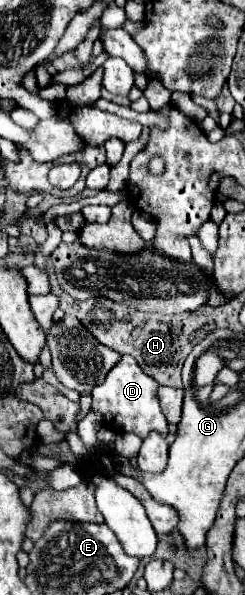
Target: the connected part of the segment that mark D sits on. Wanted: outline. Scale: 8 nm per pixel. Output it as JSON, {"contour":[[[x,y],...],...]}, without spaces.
{"contour":[[[122,355],[122,359],[106,375],[104,383],[92,391],[92,409],[104,415],[104,423],[114,431],[132,431],[138,437],[146,437],[150,431],[168,433],[168,421],[158,405],[158,383],[146,375],[132,355]]]}

